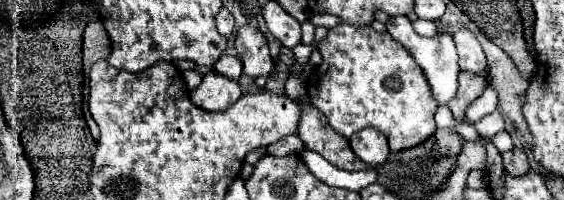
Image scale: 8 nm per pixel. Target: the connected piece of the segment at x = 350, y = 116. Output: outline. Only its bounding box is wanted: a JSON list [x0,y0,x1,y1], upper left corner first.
[307,24,439,152]

